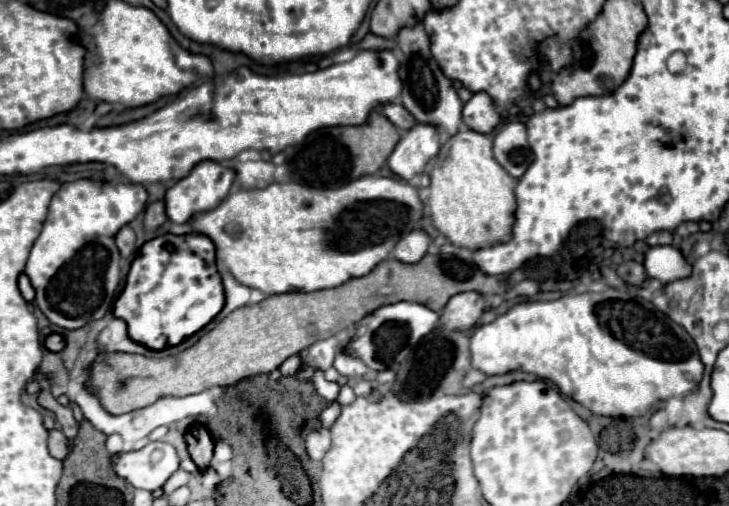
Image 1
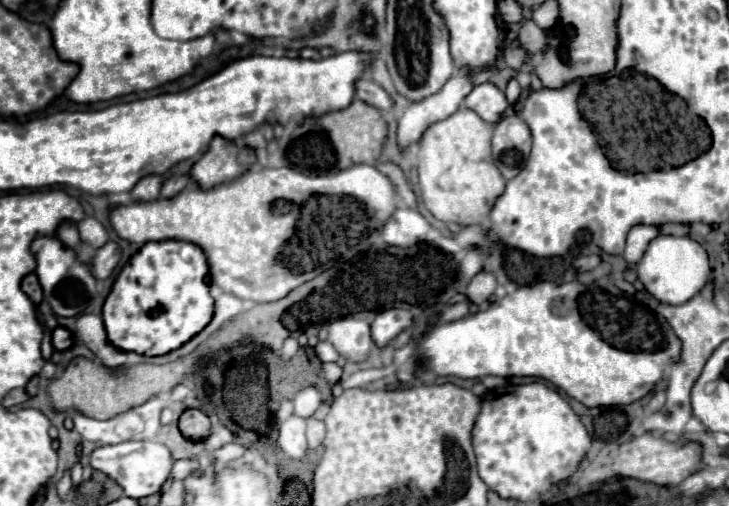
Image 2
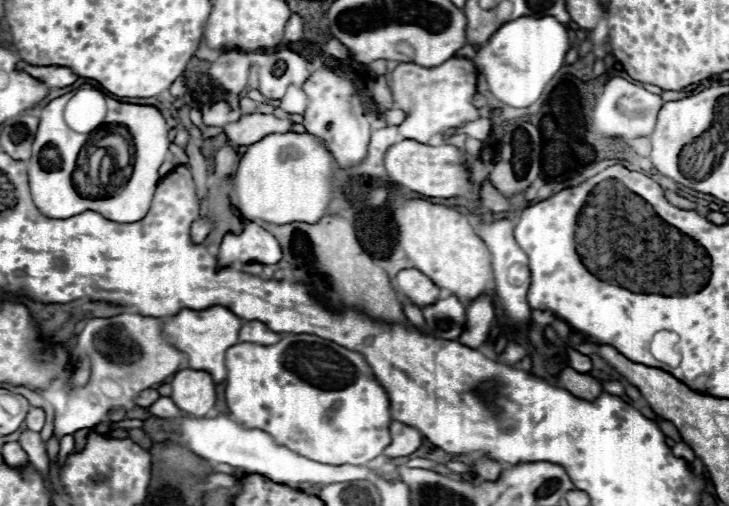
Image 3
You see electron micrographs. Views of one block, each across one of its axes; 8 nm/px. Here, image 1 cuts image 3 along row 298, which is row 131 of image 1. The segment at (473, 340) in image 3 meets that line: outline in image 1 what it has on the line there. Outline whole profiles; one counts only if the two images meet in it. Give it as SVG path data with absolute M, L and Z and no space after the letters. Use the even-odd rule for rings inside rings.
M476 92L466 104L462 112L466 128L480 132L480 134L490 134L496 124L500 122L500 116L496 112L496 106L492 104L490 96L484 92Z

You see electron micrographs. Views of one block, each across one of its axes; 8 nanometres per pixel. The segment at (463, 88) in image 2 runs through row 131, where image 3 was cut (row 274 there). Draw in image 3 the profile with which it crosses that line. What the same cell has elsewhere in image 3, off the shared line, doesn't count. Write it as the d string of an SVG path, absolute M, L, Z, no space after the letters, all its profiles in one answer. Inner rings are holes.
M416 268L400 270L396 276L396 284L398 284L400 294L410 304L416 304L420 308L434 304L442 296L442 290L426 274L418 272Z

